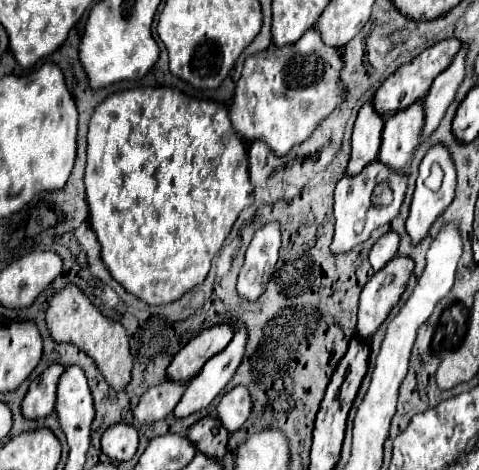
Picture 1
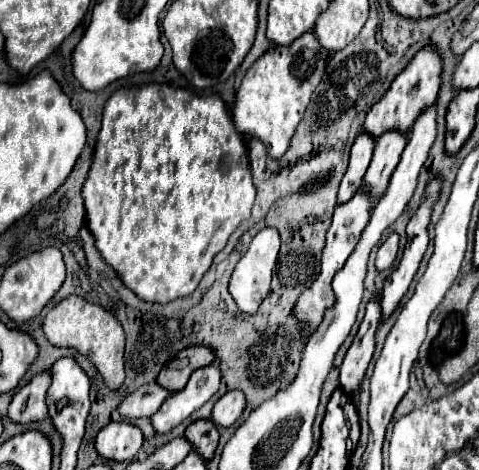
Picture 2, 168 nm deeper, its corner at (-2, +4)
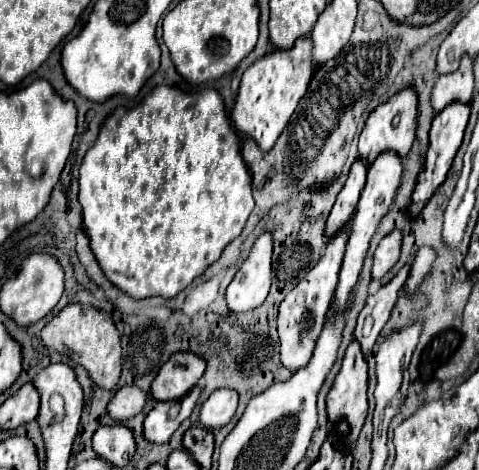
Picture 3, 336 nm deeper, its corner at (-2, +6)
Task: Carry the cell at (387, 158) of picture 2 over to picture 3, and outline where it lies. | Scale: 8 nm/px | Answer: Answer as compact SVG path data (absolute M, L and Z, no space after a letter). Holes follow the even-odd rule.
M385 151L385 153L379 153L379 157L369 165L369 171L367 171L367 183L361 191L361 199L359 199L359 205L355 209L355 215L353 215L353 221L351 221L351 235L349 235L349 241L347 241L347 249L345 249L345 259L343 259L343 267L339 271L339 285L337 285L337 291L335 291L335 299L333 303L343 309L345 303L347 303L347 297L351 293L351 289L355 287L357 283L357 277L359 277L359 271L361 271L361 265L363 265L363 259L367 255L367 247L369 247L369 241L379 225L379 221L383 219L383 215L391 209L393 205L393 197L395 197L395 191L401 183L401 157L397 153L391 153L391 151Z

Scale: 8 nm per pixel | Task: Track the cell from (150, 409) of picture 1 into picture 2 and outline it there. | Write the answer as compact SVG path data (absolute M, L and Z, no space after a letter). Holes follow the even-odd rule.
M147 383L139 387L137 391L129 393L117 407L119 415L125 419L135 419L135 417L151 417L153 413L159 411L163 401L167 399L169 391L159 387L157 383Z

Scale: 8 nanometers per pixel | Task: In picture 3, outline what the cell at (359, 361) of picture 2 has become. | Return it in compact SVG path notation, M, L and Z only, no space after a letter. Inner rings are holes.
M351 341L351 345L347 347L341 371L337 373L335 383L333 383L333 387L327 395L327 415L329 415L331 423L347 419L349 437L345 439L345 445L351 447L357 441L359 431L361 431L361 427L365 423L365 417L367 417L367 361L365 361L365 355L355 341Z

